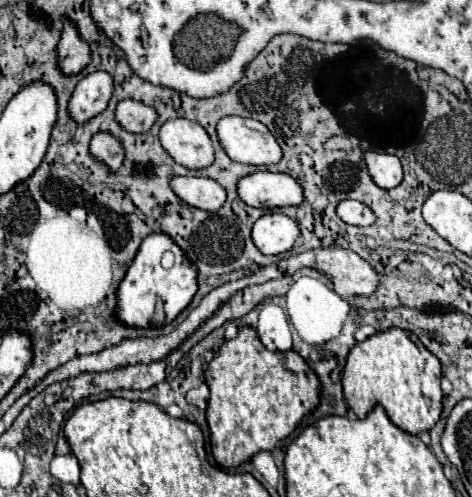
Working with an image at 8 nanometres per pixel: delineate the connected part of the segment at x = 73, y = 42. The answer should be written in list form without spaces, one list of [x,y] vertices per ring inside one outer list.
[[[62,17],[62,23],[64,27],[58,43],[58,65],[66,75],[76,75],[92,61],[92,55],[88,51],[88,43],[80,39],[76,25],[68,17]]]

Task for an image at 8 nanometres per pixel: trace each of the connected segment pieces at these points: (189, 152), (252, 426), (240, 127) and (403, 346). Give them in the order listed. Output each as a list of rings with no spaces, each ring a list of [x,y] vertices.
[[[170,119],[160,129],[162,147],[176,163],[188,169],[204,169],[214,163],[214,147],[200,123],[190,119]]]
[[[242,327],[236,339],[224,341],[212,363],[208,365],[204,379],[210,387],[206,419],[210,425],[212,455],[222,467],[238,467],[250,461],[256,451],[272,451],[282,439],[286,439],[304,415],[312,413],[320,405],[320,379],[314,369],[296,351],[268,351],[254,327]]]
[[[222,117],[218,121],[218,137],[232,161],[268,167],[282,159],[282,149],[268,127],[256,119]]]
[[[396,327],[354,345],[342,373],[344,397],[358,419],[364,419],[378,403],[386,409],[396,427],[412,435],[430,431],[440,419],[444,399],[440,379],[442,369],[438,357],[434,357],[424,345],[420,351],[416,343]]]

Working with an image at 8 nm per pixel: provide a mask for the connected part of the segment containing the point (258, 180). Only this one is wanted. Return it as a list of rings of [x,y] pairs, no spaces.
[[[256,171],[248,177],[242,177],[238,183],[240,199],[250,207],[288,207],[300,205],[304,201],[304,189],[292,175]]]

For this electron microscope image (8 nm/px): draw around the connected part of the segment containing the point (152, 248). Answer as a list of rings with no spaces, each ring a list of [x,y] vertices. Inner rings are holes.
[[[152,233],[142,241],[136,259],[132,261],[126,277],[122,279],[122,283],[118,287],[116,317],[126,325],[150,327],[156,307],[162,305],[162,309],[166,313],[164,323],[170,323],[182,309],[186,309],[190,305],[196,291],[198,291],[196,265],[184,255],[184,251],[180,251],[180,247],[176,247],[176,243],[172,243],[172,239],[168,239],[168,235]],[[166,251],[170,251],[174,255],[174,263],[168,269],[162,267],[162,257]]]

